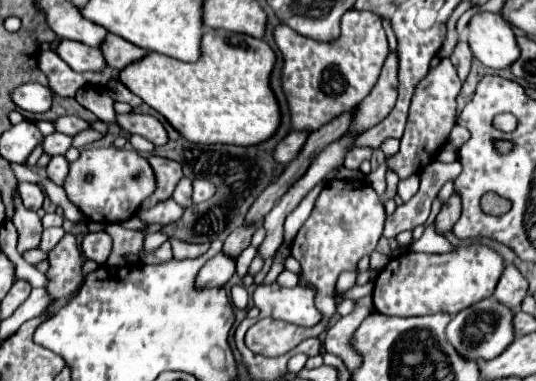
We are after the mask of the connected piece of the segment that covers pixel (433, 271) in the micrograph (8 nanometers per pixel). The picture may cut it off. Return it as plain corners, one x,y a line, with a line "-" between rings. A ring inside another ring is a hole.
472,245
458,247
454,253
402,253
394,257
376,277
374,283
374,307
384,315
414,317
414,315
432,315
432,313
450,313
458,311
490,297
496,289
496,283
504,271
502,257
490,247

